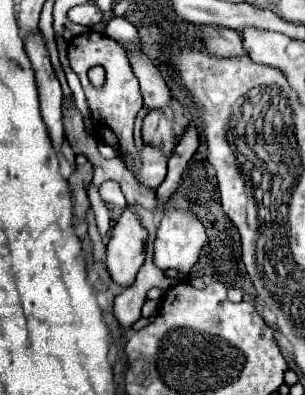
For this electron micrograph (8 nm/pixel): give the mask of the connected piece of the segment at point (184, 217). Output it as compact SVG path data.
M167 208L153 242L153 264L161 270L175 268L189 274L193 264L199 260L205 240L207 236L201 220L185 210Z

